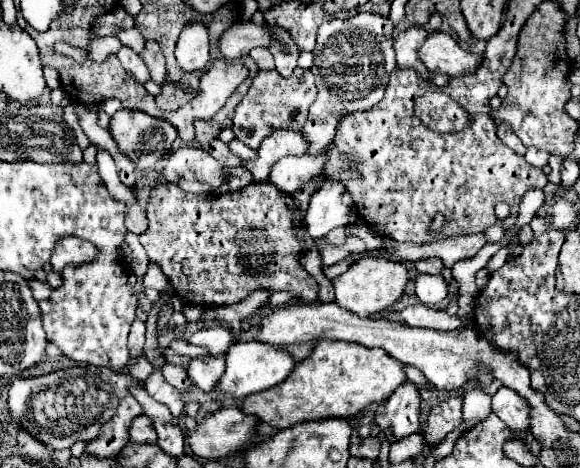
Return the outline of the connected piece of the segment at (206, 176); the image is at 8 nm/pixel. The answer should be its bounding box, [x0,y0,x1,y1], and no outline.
[159,147,225,193]

